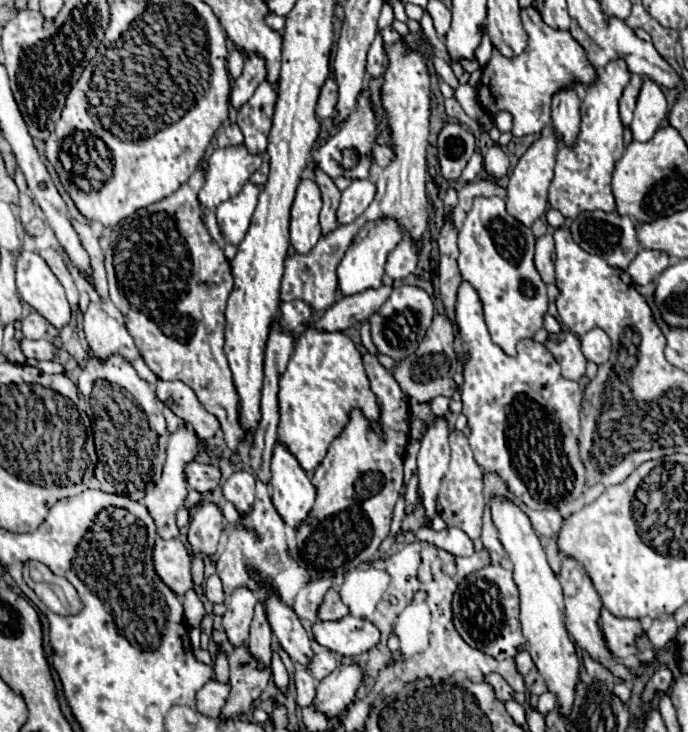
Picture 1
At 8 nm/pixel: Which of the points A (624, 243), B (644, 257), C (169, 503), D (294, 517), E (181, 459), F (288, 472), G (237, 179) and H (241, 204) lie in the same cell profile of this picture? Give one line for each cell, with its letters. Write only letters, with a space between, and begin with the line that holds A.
A
B
C E
D F
G
H

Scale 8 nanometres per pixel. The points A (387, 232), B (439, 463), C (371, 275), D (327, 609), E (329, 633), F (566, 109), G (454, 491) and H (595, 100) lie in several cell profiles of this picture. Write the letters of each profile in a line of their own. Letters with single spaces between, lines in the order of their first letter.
A C
B
D
E
F
G
H

